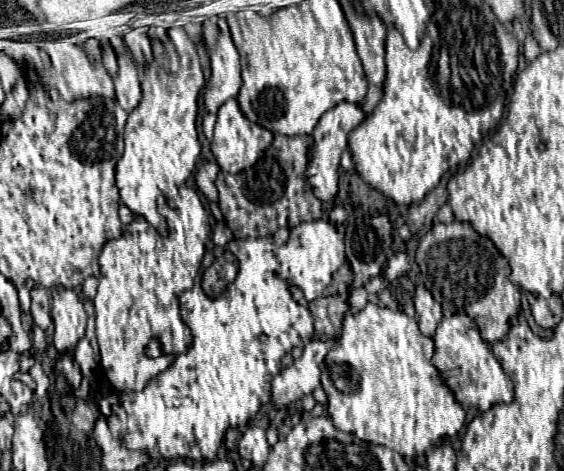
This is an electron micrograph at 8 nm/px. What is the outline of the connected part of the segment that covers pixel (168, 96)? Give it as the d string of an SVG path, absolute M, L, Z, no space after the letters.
M163 45L155 49L155 61L147 65L141 83L143 97L127 117L125 123L125 151L115 167L115 187L119 189L119 205L131 209L133 215L145 217L163 237L169 233L165 217L157 211L157 199L165 197L167 205L175 209L177 189L193 173L201 153L197 137L197 95L205 83L197 53L191 45L189 61L169 59Z

